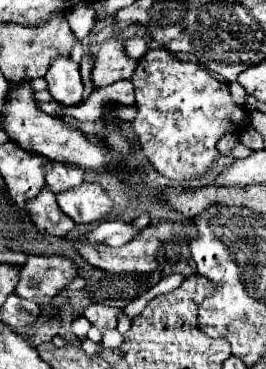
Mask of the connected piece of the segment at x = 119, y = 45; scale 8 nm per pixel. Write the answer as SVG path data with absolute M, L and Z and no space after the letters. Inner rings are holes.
M112 33L100 47L96 63L92 69L92 81L96 87L106 87L120 79L130 79L136 71L138 61L128 57L124 39L118 33Z

